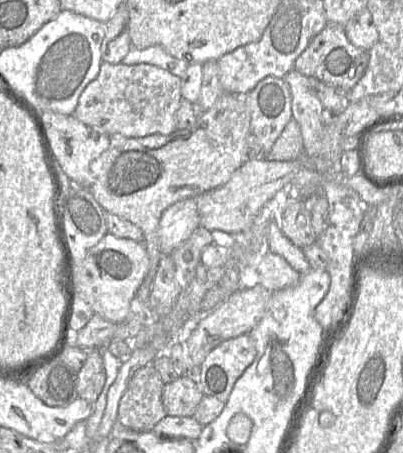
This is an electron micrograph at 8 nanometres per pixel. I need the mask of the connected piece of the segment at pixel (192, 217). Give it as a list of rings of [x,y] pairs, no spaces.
[[[195,198],[176,202],[162,214],[158,228],[159,250],[162,255],[173,252],[200,226]]]

